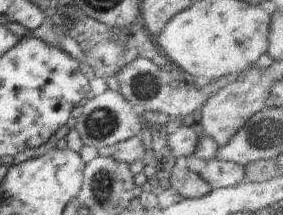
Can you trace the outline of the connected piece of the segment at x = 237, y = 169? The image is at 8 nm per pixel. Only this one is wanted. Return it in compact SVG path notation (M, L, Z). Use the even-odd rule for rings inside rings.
M194 155L182 163L195 174L199 174L213 189L227 189L245 184L245 167L231 162L217 160L202 160Z

